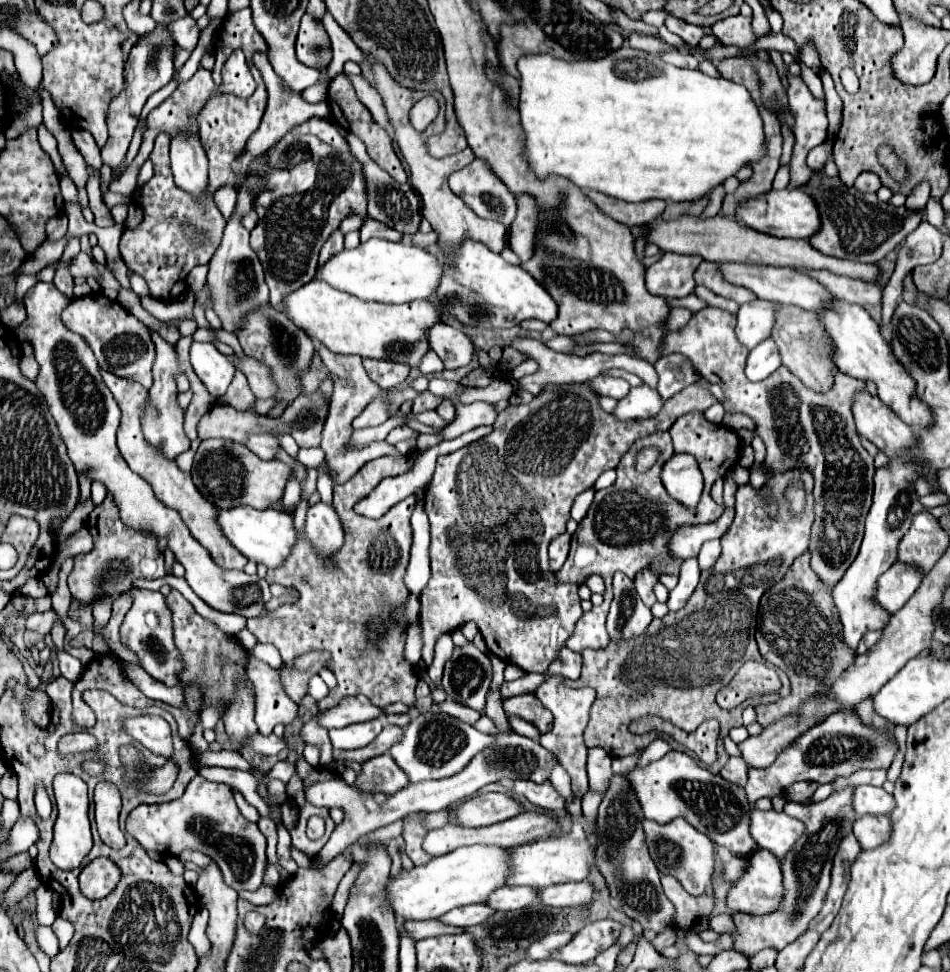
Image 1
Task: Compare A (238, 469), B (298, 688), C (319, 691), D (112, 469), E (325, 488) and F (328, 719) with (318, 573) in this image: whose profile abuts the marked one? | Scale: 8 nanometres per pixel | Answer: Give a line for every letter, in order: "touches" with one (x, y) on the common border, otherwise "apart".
A: apart
B: touches (308, 652)
C: touches (325, 697)
D: touches (256, 617)
E: touches (332, 495)
F: touches (355, 695)

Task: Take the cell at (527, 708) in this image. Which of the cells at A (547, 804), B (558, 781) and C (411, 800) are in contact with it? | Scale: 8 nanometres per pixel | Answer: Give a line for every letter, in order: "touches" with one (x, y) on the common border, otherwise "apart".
A: apart
B: apart
C: touches (503, 708)

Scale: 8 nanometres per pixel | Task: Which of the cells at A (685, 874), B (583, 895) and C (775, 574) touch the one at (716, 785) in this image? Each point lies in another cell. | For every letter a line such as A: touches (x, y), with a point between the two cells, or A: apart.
A: touches (687, 822)
B: apart
C: touches (712, 772)

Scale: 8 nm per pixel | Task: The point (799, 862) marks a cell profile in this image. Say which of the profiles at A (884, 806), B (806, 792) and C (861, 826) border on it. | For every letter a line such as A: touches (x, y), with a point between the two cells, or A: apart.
A: touches (851, 803)
B: touches (796, 802)
C: touches (852, 823)

